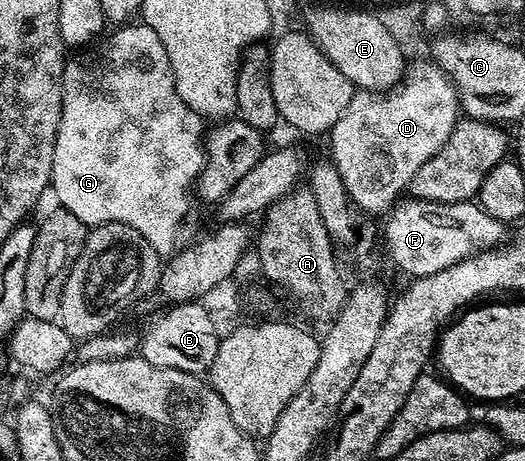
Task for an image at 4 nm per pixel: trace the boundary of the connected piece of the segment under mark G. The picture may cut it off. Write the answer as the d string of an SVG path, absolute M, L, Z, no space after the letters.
M133 21L128 25L118 26L110 35L109 33L110 31L104 37L98 38L92 45L78 50L74 54L77 55L74 59L73 56L66 58L63 73L63 109L59 121L59 133L55 137L51 191L52 194L57 194L57 199L61 202L58 204L64 210L75 213L75 217L79 217L79 221L83 221L86 227L92 229L105 223L122 223L139 232L157 250L158 255L169 257L178 250L177 242L181 239L181 226L189 215L189 194L191 196L194 194L195 184L206 162L203 140L207 134L207 123L199 113L192 111L183 101L183 97L179 97L167 49L163 49L163 41L159 41L159 33L155 33L155 29L151 29L143 21Z

